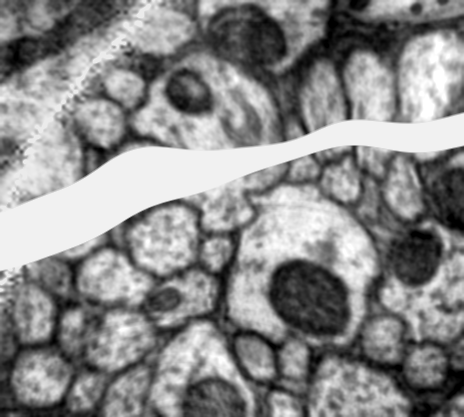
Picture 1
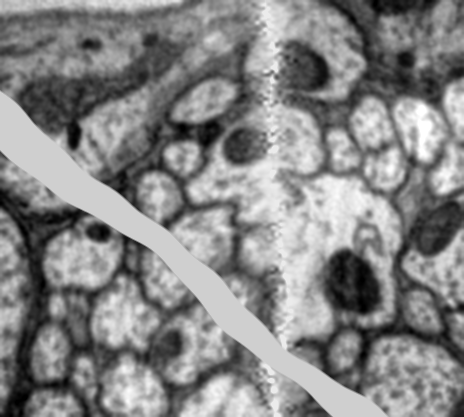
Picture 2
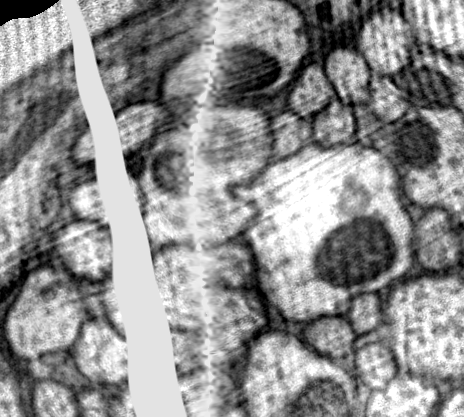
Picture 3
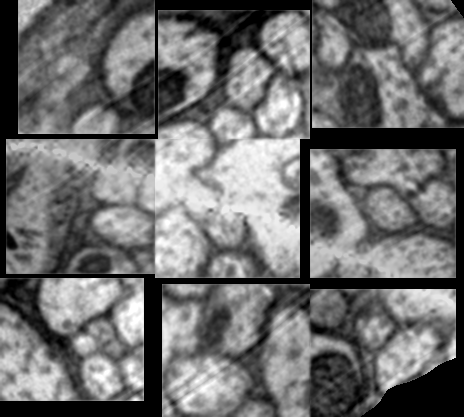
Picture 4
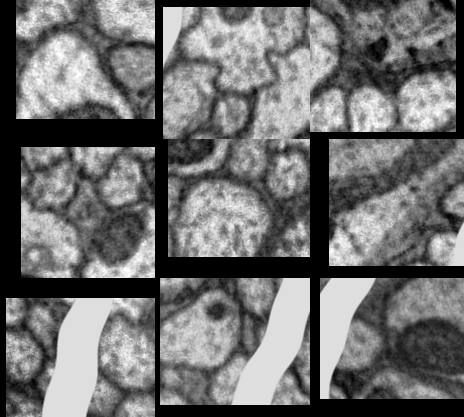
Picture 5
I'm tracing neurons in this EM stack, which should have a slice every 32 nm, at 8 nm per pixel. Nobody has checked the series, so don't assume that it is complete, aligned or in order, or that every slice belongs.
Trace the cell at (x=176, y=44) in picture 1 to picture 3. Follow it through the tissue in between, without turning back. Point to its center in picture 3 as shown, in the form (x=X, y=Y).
(x=130, y=130)

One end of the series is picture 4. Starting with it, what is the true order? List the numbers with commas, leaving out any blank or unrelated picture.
4, 2, 5, 3, 1

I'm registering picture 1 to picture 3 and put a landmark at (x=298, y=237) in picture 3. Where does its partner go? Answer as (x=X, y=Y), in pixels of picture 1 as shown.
(x=271, y=249)

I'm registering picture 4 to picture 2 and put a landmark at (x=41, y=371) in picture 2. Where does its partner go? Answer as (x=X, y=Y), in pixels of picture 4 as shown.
(x=102, y=392)

